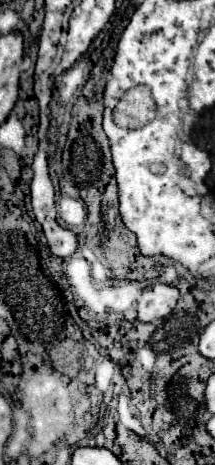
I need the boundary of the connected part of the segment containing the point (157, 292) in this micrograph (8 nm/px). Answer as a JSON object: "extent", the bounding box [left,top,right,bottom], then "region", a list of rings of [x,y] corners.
{"extent":[139,283,179,323],"region":[[[151,283],[143,289],[143,295],[139,299],[139,321],[151,323],[155,319],[167,317],[179,299],[179,291],[175,287],[163,285],[163,283]]]}

